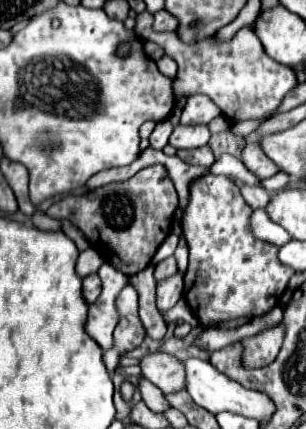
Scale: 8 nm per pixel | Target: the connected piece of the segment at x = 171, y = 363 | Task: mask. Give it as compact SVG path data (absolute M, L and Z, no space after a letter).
M147 353L141 357L141 375L165 395L185 389L185 371L179 359L167 353Z

